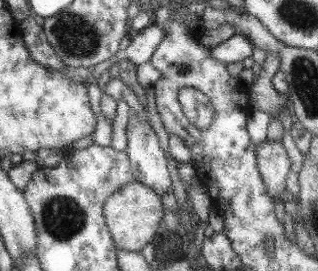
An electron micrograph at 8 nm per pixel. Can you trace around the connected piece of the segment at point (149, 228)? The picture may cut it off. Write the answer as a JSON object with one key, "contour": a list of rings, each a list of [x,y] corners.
{"contour":[[[135,181],[109,197],[104,205],[104,217],[108,219],[109,230],[112,230],[118,248],[127,252],[142,253],[145,247],[151,245],[157,229],[160,228],[160,222],[164,218],[164,206],[161,196],[151,187]]]}

